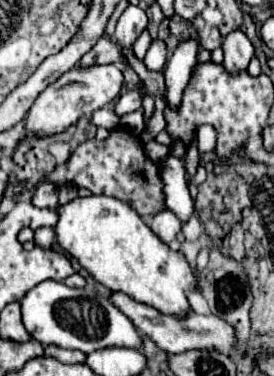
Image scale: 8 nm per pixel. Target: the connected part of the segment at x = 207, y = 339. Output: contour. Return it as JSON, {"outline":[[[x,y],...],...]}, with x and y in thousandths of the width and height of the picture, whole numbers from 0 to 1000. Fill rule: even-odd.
{"outline":[[[416,777],[409,782],[409,803],[482,851],[482,862],[504,872],[504,883],[533,888],[540,899],[555,899],[591,931],[606,931],[613,941],[657,941],[679,931],[708,931],[708,926],[737,926],[737,931],[796,931],[810,941],[847,941],[861,931],[861,904],[854,904],[854,878],[803,851],[796,840],[723,840],[708,830],[686,830],[679,840],[606,840],[591,830],[577,830],[555,814],[511,809],[496,798],[482,798],[474,787],[445,782],[445,777]]]}

